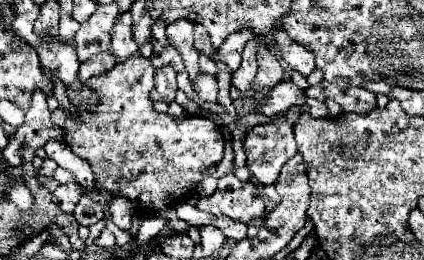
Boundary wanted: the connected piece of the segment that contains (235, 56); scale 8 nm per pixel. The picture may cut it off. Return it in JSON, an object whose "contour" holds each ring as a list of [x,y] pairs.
{"contour":[[[242,28],[238,32],[230,34],[230,38],[220,46],[220,50],[212,58],[214,60],[222,60],[232,70],[236,70],[240,66],[240,62],[242,62],[242,50],[244,50],[246,42],[252,40],[252,38],[256,38],[256,34],[250,28]]]}

